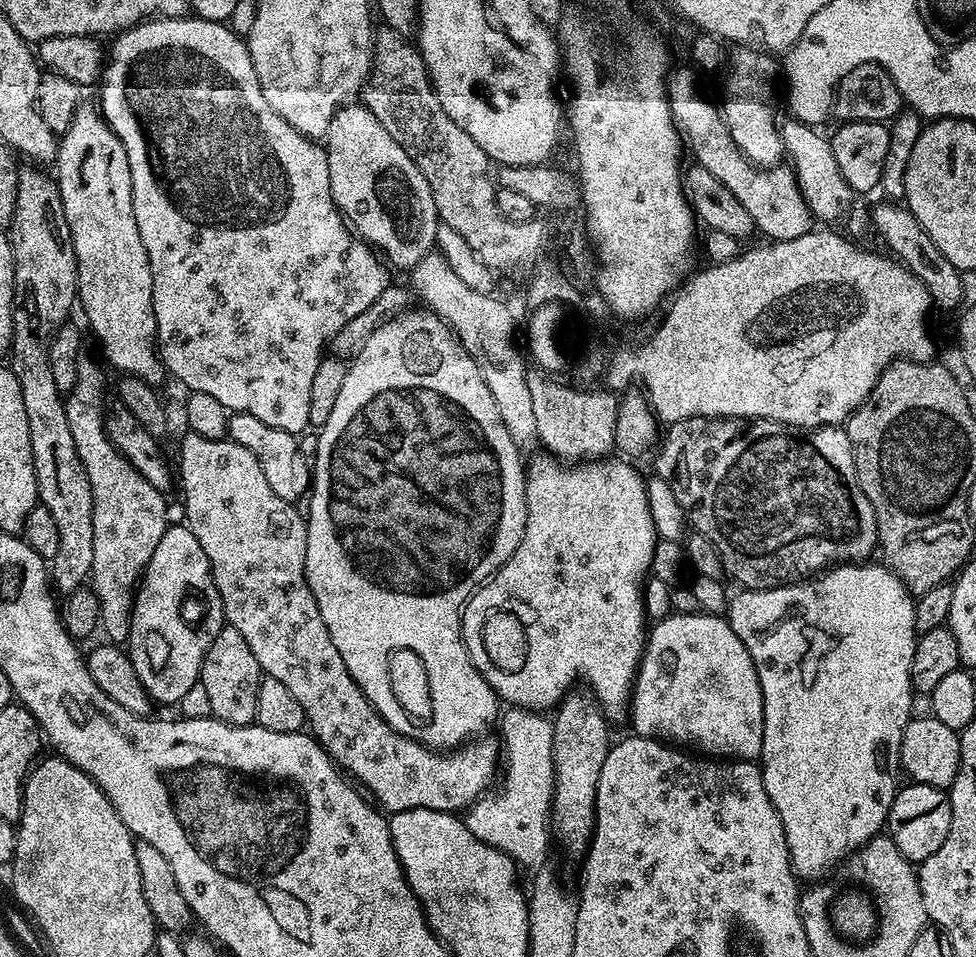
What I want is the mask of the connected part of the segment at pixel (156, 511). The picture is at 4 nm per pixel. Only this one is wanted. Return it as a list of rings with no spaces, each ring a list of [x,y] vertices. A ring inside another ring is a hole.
[[[81,363],[78,382],[67,393],[64,409],[70,422],[70,434],[74,434],[74,446],[82,466],[90,478],[92,501],[94,502],[94,566],[90,577],[91,591],[95,592],[100,606],[99,627],[108,636],[107,639],[117,646],[128,643],[132,625],[132,608],[136,605],[136,589],[143,577],[144,568],[154,554],[154,546],[162,542],[162,534],[170,526],[168,508],[164,505],[165,493],[154,490],[150,482],[138,472],[133,464],[121,454],[112,443],[106,431],[106,408],[104,412],[104,380],[94,365]]]

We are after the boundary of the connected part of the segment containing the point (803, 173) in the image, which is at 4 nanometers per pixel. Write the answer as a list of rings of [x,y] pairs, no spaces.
[[[788,118],[785,124],[779,125],[780,136],[784,140],[784,151],[787,159],[790,161],[790,167],[796,173],[796,181],[802,190],[802,198],[806,198],[806,206],[812,212],[813,217],[817,221],[820,220],[840,220],[848,212],[848,207],[852,204],[854,193],[852,188],[846,182],[846,178],[842,178],[842,174],[838,170],[838,162],[834,162],[834,150],[832,149],[832,141],[827,135],[823,136],[820,130],[813,125],[802,124],[795,118]]]

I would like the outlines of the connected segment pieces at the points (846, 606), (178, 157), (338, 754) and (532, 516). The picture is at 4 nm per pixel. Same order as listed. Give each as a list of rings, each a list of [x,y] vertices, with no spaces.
[[[849,562],[847,564],[837,564],[817,575],[815,578],[805,578],[795,582],[783,584],[781,588],[757,588],[755,590],[740,590],[740,593],[733,595],[728,602],[728,611],[726,619],[728,625],[734,630],[734,634],[738,634],[738,638],[742,638],[742,642],[746,646],[746,650],[750,654],[750,658],[756,667],[756,673],[760,679],[762,686],[762,698],[764,699],[764,741],[762,742],[762,750],[759,759],[762,761],[762,771],[764,774],[764,785],[766,786],[766,794],[770,794],[770,802],[774,806],[774,810],[778,810],[778,814],[782,818],[782,830],[786,830],[786,846],[790,850],[790,858],[792,859],[792,871],[796,873],[801,881],[816,880],[819,876],[824,876],[836,863],[847,861],[848,857],[861,848],[868,840],[873,840],[876,836],[881,835],[882,829],[888,823],[888,811],[894,802],[898,791],[898,783],[896,784],[896,772],[900,768],[900,743],[902,742],[902,734],[906,730],[908,721],[913,719],[912,712],[912,696],[914,697],[914,689],[912,686],[912,663],[914,662],[914,650],[918,633],[916,630],[916,600],[913,593],[908,591],[906,585],[896,577],[895,572],[883,563],[868,564],[872,562]]]
[[[184,16],[153,18],[119,33],[113,39],[116,41],[113,42],[112,49],[110,47],[107,49],[106,63],[98,81],[98,89],[100,88],[99,115],[108,124],[108,127],[114,130],[114,134],[118,134],[122,146],[126,146],[126,158],[130,162],[134,218],[138,222],[138,234],[142,234],[142,246],[146,246],[146,254],[150,258],[150,270],[152,271],[152,301],[154,302],[156,343],[160,354],[160,362],[164,365],[167,375],[171,379],[173,376],[174,379],[181,380],[188,387],[187,391],[189,393],[211,394],[213,398],[218,398],[218,402],[222,402],[222,406],[228,408],[229,413],[245,412],[246,414],[254,414],[254,418],[258,418],[261,422],[266,422],[266,426],[274,426],[278,430],[300,434],[309,427],[310,385],[314,383],[314,370],[318,370],[318,362],[322,358],[322,353],[325,351],[328,341],[332,339],[334,334],[338,334],[338,330],[342,330],[342,326],[346,326],[346,322],[350,322],[350,318],[358,318],[358,314],[362,314],[362,310],[370,307],[378,298],[378,294],[382,294],[382,290],[388,288],[390,283],[390,277],[388,277],[389,269],[385,267],[381,257],[373,249],[369,248],[363,240],[354,235],[352,229],[348,227],[344,215],[336,208],[334,198],[330,194],[330,170],[328,169],[327,151],[317,141],[310,140],[298,130],[294,130],[294,126],[290,126],[290,122],[286,122],[286,118],[282,118],[282,114],[275,112],[270,106],[270,102],[266,102],[266,98],[262,94],[262,86],[258,82],[258,74],[254,70],[252,59],[248,53],[247,43],[241,37],[236,36],[227,23],[219,20],[188,19]]]
[[[191,431],[185,436],[180,444],[180,468],[178,464],[178,484],[184,487],[183,519],[206,550],[212,577],[224,603],[225,621],[246,638],[254,658],[258,658],[261,673],[278,678],[294,694],[316,743],[385,813],[429,808],[456,814],[471,808],[497,779],[501,745],[495,739],[476,738],[451,750],[433,750],[427,743],[411,740],[411,735],[394,731],[387,719],[370,706],[354,678],[350,678],[342,654],[330,642],[330,630],[326,630],[326,622],[318,614],[318,602],[314,602],[314,594],[304,577],[308,545],[305,513],[301,509],[299,512],[293,501],[274,494],[270,482],[266,482],[266,474],[262,474],[262,466],[258,466],[258,458],[246,446],[231,438],[207,440]]]
[[[543,454],[544,456],[536,456],[531,461],[530,459],[526,464],[526,475],[524,477],[524,497],[526,498],[526,526],[524,527],[524,533],[522,534],[522,542],[518,542],[518,550],[514,550],[514,554],[507,560],[503,566],[498,568],[493,576],[489,576],[479,588],[473,592],[471,599],[465,604],[462,613],[462,631],[464,634],[464,645],[466,650],[470,654],[470,658],[474,662],[474,666],[482,674],[485,684],[496,691],[497,697],[501,701],[505,700],[505,705],[519,706],[521,708],[531,708],[533,710],[548,710],[553,706],[559,705],[560,701],[564,699],[564,696],[573,687],[572,684],[576,679],[585,680],[587,687],[590,689],[593,696],[596,697],[596,702],[600,706],[601,712],[609,721],[615,722],[629,715],[630,701],[632,699],[632,686],[636,679],[636,669],[640,666],[640,658],[644,654],[644,642],[646,639],[646,613],[644,611],[644,585],[649,579],[652,570],[652,559],[654,558],[654,546],[658,539],[656,531],[654,530],[654,518],[650,518],[650,502],[648,501],[648,485],[645,477],[640,477],[640,472],[635,468],[635,463],[629,462],[627,459],[619,458],[620,460],[612,460],[613,458],[597,458],[589,460],[587,462],[576,462],[569,466],[567,463],[561,462],[551,454]]]

